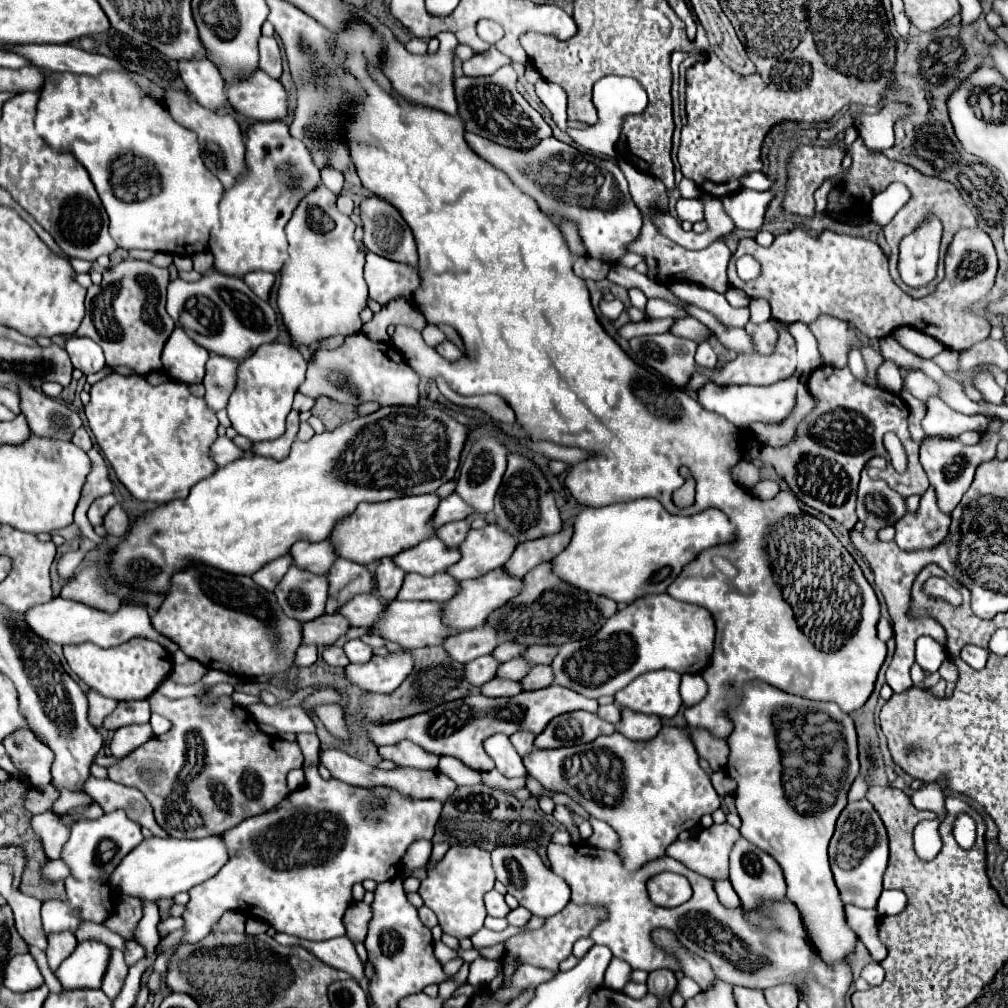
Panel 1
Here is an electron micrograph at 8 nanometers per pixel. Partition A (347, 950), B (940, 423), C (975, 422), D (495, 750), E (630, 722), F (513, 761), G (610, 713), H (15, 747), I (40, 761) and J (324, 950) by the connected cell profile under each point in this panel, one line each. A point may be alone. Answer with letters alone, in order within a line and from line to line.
A J
B C
D F
E
G
H I

